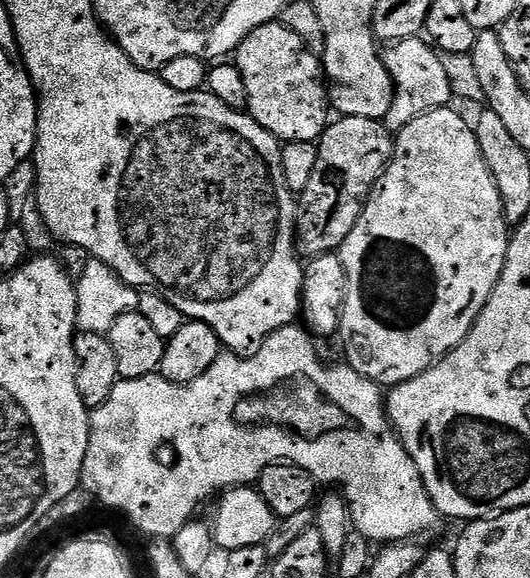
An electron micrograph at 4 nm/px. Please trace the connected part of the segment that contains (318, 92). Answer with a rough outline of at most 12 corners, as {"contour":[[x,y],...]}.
{"contour":[[287,26],[235,54],[247,112],[282,143],[331,123],[327,73]]}

